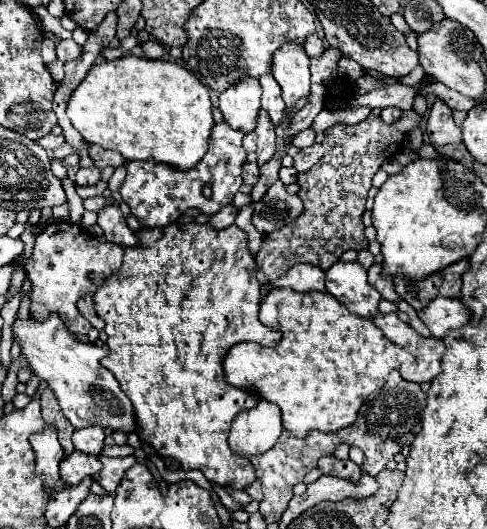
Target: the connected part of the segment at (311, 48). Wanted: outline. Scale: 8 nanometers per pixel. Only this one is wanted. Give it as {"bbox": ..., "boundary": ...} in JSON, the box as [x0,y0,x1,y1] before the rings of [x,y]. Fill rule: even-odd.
{"bbox":[305,34,327,58],"boundary":[[[311,34],[311,36],[307,38],[307,42],[305,42],[305,52],[307,52],[309,56],[313,56],[313,58],[321,58],[325,50],[327,50],[327,48],[323,46],[323,42],[319,40],[317,34]]]}

